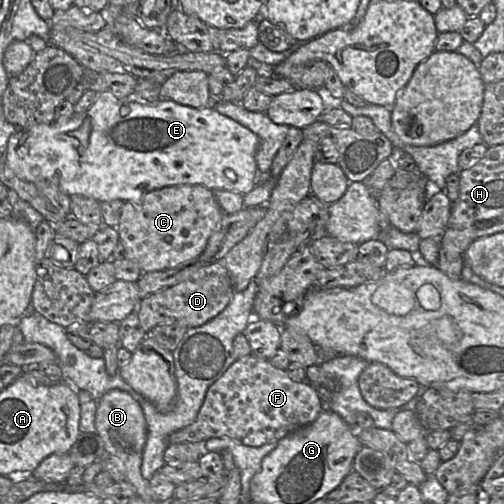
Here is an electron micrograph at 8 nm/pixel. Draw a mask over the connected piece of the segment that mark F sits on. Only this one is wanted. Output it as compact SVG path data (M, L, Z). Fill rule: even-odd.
M253 354L237 359L207 390L195 420L169 435L169 444L191 442L202 445L215 437L230 437L259 447L279 441L289 433L313 423L324 406L305 380L294 382L285 370Z

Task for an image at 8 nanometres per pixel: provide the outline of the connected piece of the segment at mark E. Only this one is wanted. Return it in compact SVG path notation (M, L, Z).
M110 92L99 93L96 102L85 112L75 113L67 120L54 121L50 124L39 124L28 129L19 129L8 140L7 150L4 155L6 165L14 174L23 181L35 183L40 179L56 182L59 188L69 196L82 195L93 198L99 202L122 200L123 202L141 202L142 198L150 191L166 186L175 185L203 185L211 190L228 190L242 195L248 194L255 187L257 164L255 155L259 146L259 138L248 128L233 119L217 112L212 105L202 108L193 108L178 104L172 100L159 99L148 102L133 93L123 99L118 99Z

